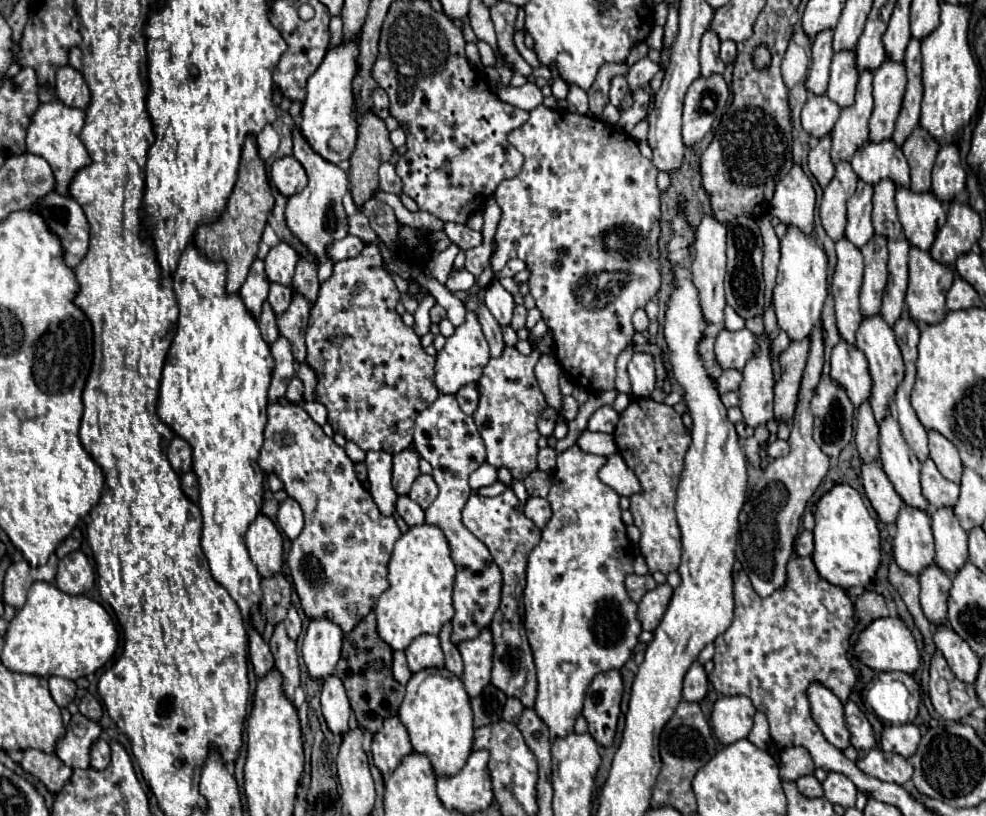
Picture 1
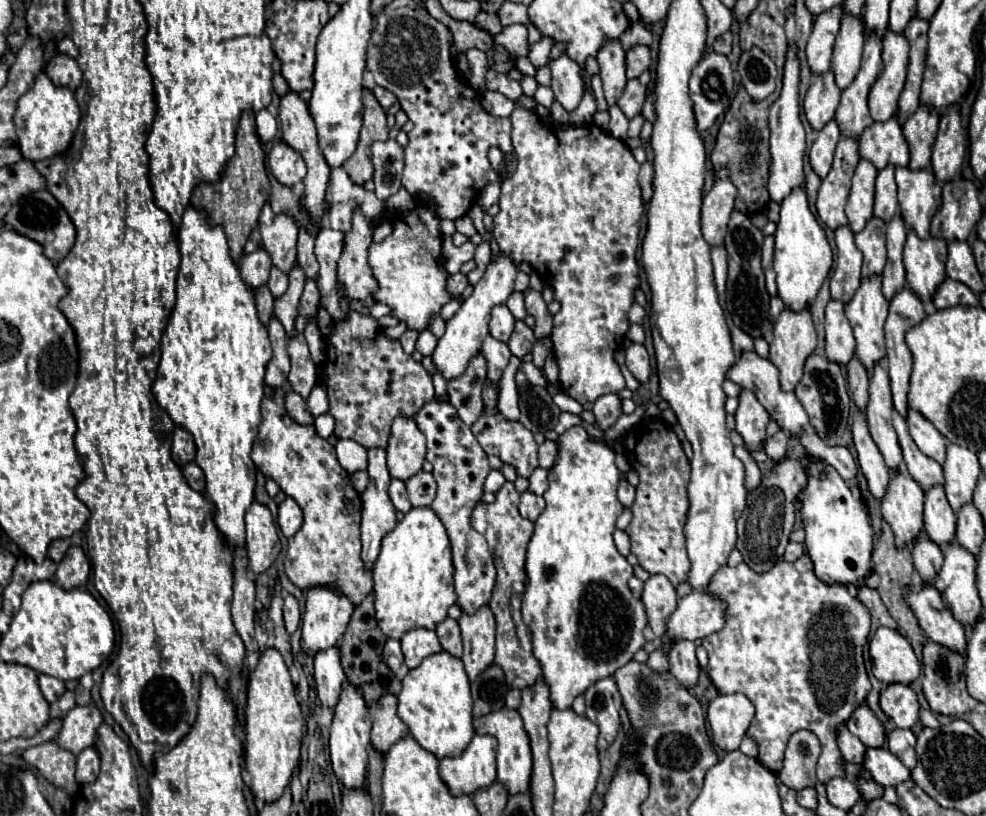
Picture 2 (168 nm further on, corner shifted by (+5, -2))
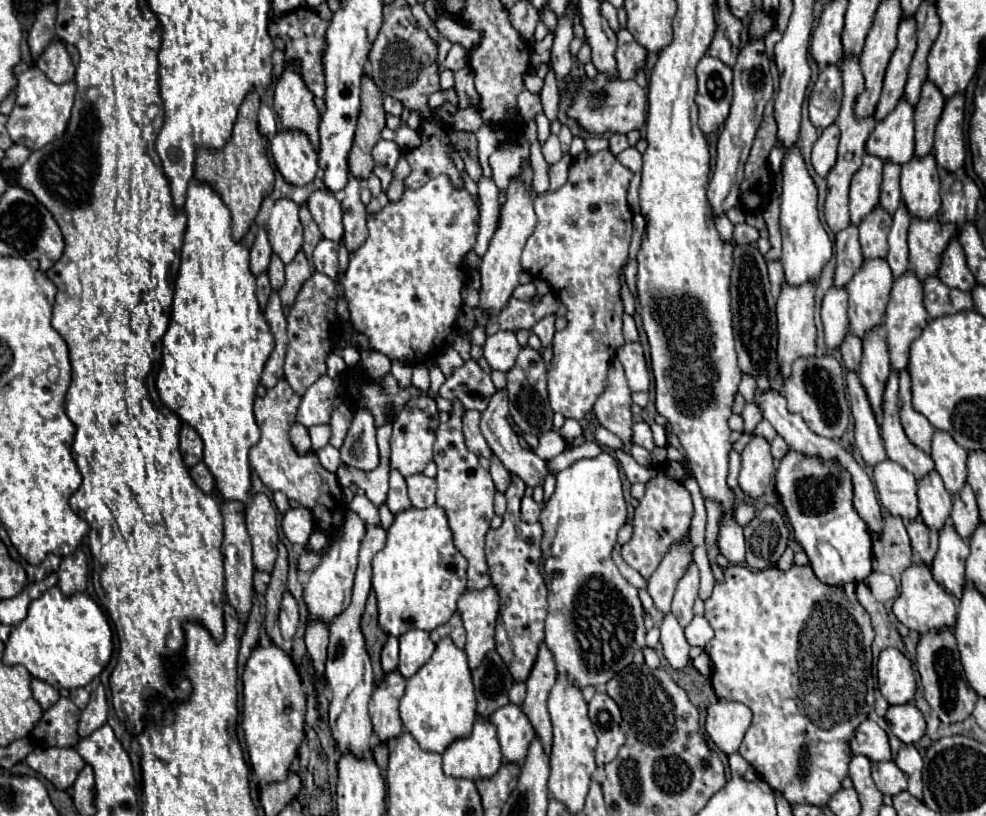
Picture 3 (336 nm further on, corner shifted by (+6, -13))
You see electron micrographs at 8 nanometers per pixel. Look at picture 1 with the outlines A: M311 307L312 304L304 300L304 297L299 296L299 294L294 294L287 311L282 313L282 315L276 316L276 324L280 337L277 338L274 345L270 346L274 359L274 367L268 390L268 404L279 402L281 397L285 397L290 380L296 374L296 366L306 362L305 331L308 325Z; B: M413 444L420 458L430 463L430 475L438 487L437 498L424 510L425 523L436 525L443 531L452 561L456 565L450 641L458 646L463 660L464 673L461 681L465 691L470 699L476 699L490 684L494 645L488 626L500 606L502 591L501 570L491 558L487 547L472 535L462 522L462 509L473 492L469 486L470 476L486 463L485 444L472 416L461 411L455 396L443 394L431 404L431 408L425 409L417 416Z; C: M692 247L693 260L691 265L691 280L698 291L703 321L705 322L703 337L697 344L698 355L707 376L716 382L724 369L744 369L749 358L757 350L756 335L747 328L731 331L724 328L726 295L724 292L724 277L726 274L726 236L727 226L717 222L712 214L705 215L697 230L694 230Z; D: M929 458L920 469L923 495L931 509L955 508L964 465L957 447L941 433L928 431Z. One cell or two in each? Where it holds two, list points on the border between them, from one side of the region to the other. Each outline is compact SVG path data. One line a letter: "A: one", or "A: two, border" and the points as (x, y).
A: two, border (280, 337), (282, 336), (289, 343), (290, 351), (297, 364)
B: two, border (487, 628), (476, 637), (463, 640), (457, 645)
C: two, border (724, 328), (716, 335), (713, 344), (715, 358), (723, 369)
D: two, border (930, 457), (936, 468), (946, 478), (958, 485)

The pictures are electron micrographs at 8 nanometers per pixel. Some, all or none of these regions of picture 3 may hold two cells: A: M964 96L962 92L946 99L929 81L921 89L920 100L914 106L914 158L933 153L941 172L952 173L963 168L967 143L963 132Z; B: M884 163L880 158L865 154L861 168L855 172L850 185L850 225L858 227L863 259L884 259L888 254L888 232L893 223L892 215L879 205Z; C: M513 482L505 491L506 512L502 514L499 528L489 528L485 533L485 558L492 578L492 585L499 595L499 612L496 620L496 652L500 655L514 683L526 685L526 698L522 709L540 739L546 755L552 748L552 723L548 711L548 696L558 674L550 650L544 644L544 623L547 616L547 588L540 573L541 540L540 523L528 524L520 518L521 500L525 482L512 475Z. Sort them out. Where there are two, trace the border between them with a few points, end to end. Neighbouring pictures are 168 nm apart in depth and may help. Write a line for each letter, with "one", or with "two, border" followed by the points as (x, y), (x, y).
A: two, border (946, 99), (934, 129), (932, 152)
B: two, border (878, 205), (860, 222), (859, 226)
C: two, border (543, 643), (539, 646), (534, 664), (524, 682)

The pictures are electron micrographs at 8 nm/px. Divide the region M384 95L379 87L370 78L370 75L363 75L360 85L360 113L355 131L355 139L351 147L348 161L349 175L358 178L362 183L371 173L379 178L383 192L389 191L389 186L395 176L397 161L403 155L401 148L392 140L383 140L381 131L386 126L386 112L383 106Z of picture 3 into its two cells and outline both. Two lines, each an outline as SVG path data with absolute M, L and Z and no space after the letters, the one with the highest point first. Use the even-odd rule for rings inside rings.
M363 75L360 85L360 113L355 131L355 139L351 147L348 161L349 175L358 178L362 183L366 178L371 176L374 168L374 160L372 157L372 149L375 144L382 139L381 131L386 126L386 112L383 106L384 95L379 87L370 78L370 75Z
M379 140L372 149L374 160L373 174L379 178L383 192L389 191L389 186L395 176L397 161L401 158L403 152L397 143L392 140Z

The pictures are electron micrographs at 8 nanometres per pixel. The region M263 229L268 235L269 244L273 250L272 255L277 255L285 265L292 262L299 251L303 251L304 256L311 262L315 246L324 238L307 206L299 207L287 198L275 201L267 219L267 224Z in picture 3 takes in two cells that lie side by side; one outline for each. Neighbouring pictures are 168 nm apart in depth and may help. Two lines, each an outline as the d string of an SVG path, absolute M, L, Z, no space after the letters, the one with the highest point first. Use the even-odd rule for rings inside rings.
M287 198L277 199L263 228L269 244L283 264L289 264L303 245L303 225L298 216L300 207Z
M306 205L300 207L298 216L304 230L302 251L304 256L311 262L315 246L317 246L317 243L319 243L319 241L324 237L323 234L321 234L319 227L317 227L316 222L314 222Z

